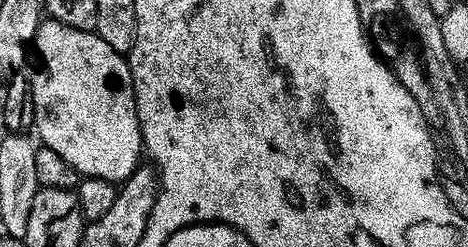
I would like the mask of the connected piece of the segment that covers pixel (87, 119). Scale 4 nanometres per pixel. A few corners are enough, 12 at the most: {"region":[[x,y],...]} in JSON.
{"region":[[42,19],[33,128],[82,177],[143,152],[128,59]]}

